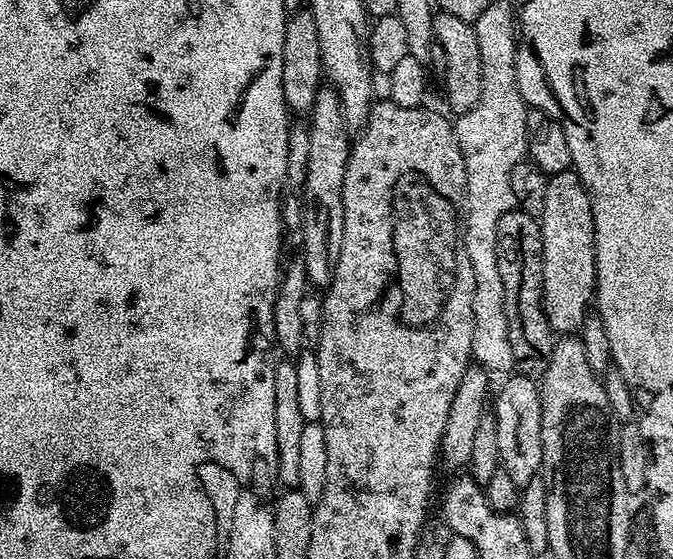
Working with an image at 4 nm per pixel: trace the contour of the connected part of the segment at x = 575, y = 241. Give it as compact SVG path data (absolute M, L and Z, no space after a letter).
M575 170L548 177L546 206L538 219L542 230L544 313L553 333L579 333L596 294L596 247L590 198L582 178Z

